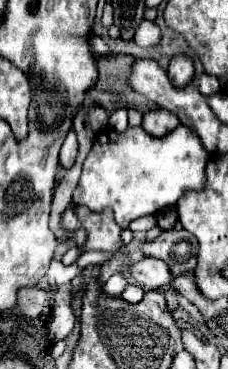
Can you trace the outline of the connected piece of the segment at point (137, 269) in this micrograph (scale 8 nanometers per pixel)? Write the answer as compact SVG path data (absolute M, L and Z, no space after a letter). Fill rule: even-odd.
M145 257L141 261L131 261L127 265L129 275L145 289L145 291L153 291L159 289L167 283L171 283L171 271L169 267L165 267L165 263L161 263L159 259L151 259Z

